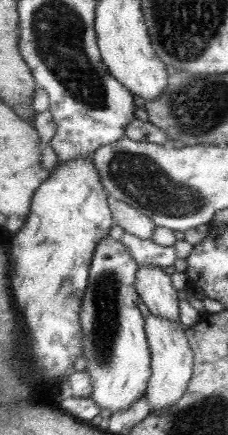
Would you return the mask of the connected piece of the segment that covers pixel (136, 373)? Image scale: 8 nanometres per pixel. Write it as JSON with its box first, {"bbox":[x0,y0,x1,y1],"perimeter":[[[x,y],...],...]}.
{"bbox":[79,234,150,413],"perimeter":[[[106,234],[96,244],[89,261],[87,286],[80,306],[79,323],[81,327],[81,351],[86,361],[84,371],[91,377],[92,391],[90,398],[96,402],[99,409],[107,409],[110,413],[123,410],[135,402],[145,393],[150,377],[150,352],[144,332],[144,317],[137,307],[138,295],[134,287],[134,274],[137,263],[128,250],[119,241],[114,241],[110,234]]]}

